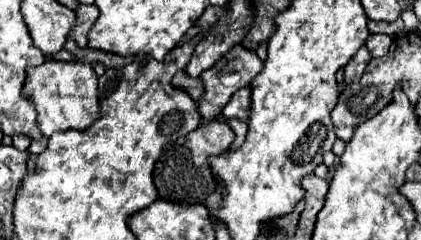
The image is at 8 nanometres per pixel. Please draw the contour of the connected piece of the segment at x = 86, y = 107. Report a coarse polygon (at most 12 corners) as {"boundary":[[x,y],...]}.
{"boundary":[[90,64],[30,66],[24,94],[44,136],[100,118]]}

